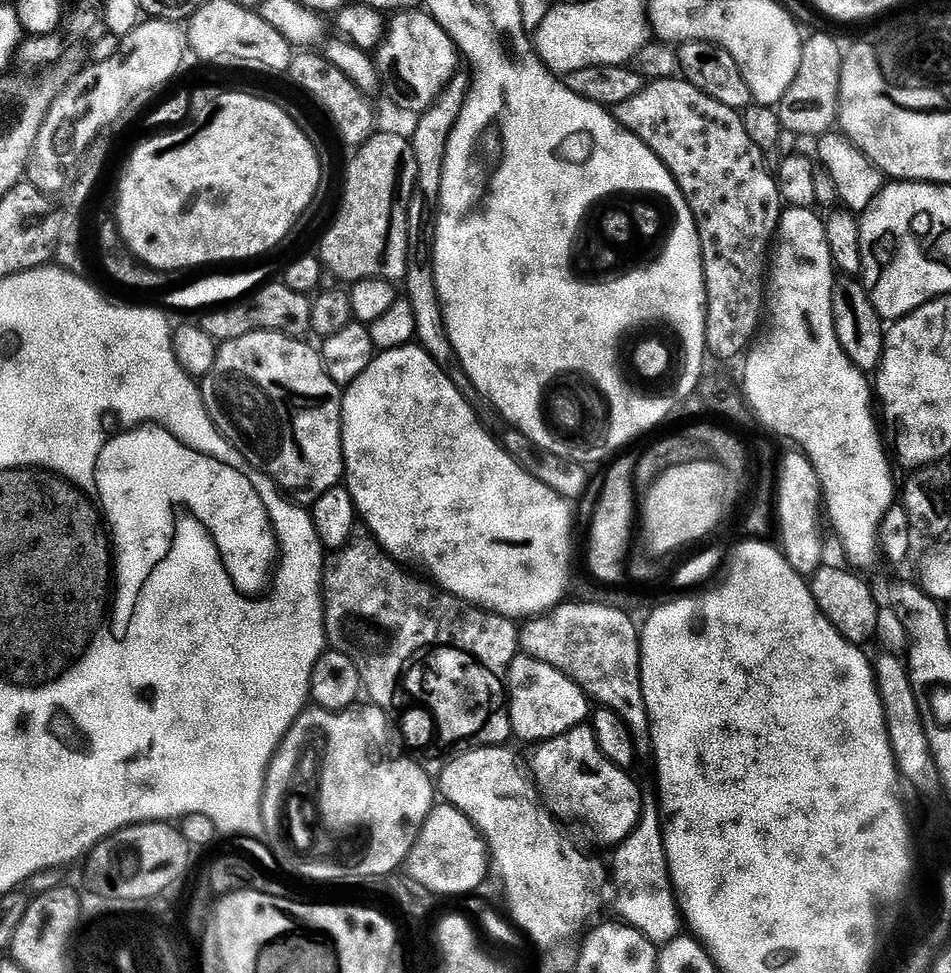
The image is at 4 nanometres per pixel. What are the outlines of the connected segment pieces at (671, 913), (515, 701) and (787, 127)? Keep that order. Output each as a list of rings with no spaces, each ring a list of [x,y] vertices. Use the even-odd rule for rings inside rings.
[[[645,803],[636,828],[619,844],[615,852],[612,866],[616,870],[616,908],[624,915],[621,917],[651,938],[679,937],[682,932],[682,913],[676,894],[672,891],[672,879],[664,849],[662,812],[655,803]]]
[[[517,654],[508,671],[506,681],[506,704],[508,700],[508,716],[512,719],[512,728],[524,740],[543,742],[553,740],[566,734],[572,728],[579,728],[589,719],[590,698],[562,670],[547,664],[545,661],[529,654]]]
[[[820,32],[803,41],[801,64],[797,77],[779,102],[780,127],[785,133],[819,137],[837,123],[840,110],[840,71],[844,65],[844,52],[837,37]]]

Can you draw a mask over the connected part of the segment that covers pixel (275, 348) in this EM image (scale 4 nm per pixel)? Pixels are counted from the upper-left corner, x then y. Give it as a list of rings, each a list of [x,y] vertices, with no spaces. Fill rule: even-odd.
[[[251,332],[237,340],[223,341],[216,349],[214,366],[210,370],[210,374],[203,377],[202,391],[204,405],[214,426],[244,455],[246,462],[250,462],[250,466],[254,466],[259,472],[269,476],[272,483],[281,490],[292,493],[309,488],[312,491],[311,495],[318,497],[326,494],[326,490],[337,487],[344,480],[344,451],[342,450],[342,402],[344,397],[341,385],[336,384],[334,378],[330,378],[330,374],[326,374],[326,366],[319,351],[315,347],[312,349],[307,344],[308,342],[307,339],[287,336],[281,332]]]

